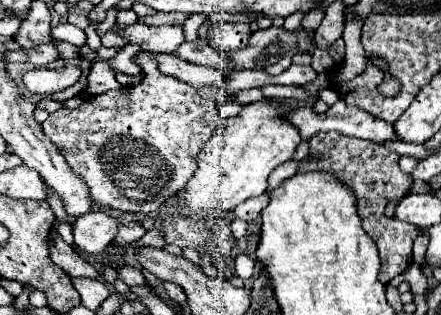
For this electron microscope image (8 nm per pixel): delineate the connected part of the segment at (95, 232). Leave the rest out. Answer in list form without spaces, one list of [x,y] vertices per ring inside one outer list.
[[[96,210],[78,216],[72,228],[74,228],[74,244],[88,254],[98,254],[118,234],[118,220],[108,216],[106,212]]]

